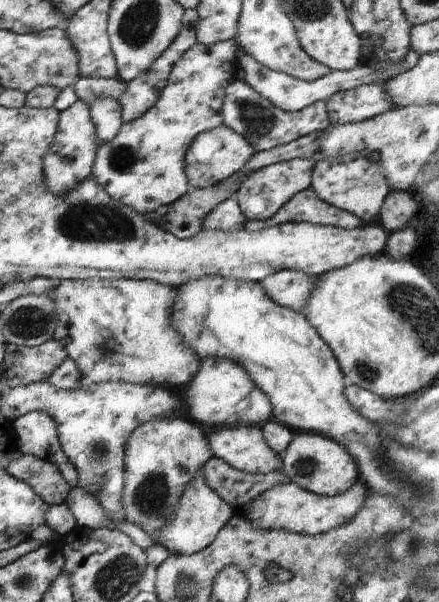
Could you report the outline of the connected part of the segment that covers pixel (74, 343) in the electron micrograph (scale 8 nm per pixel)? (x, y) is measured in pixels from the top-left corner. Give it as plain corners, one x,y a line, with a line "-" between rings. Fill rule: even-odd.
87,279
61,280
57,287
45,293
53,301
56,325
52,340
62,347
68,359
79,371
79,387
107,382
131,384
174,385
182,390
199,371
201,359
183,342
183,337
171,327
171,303
175,297
173,286
159,285
148,280

